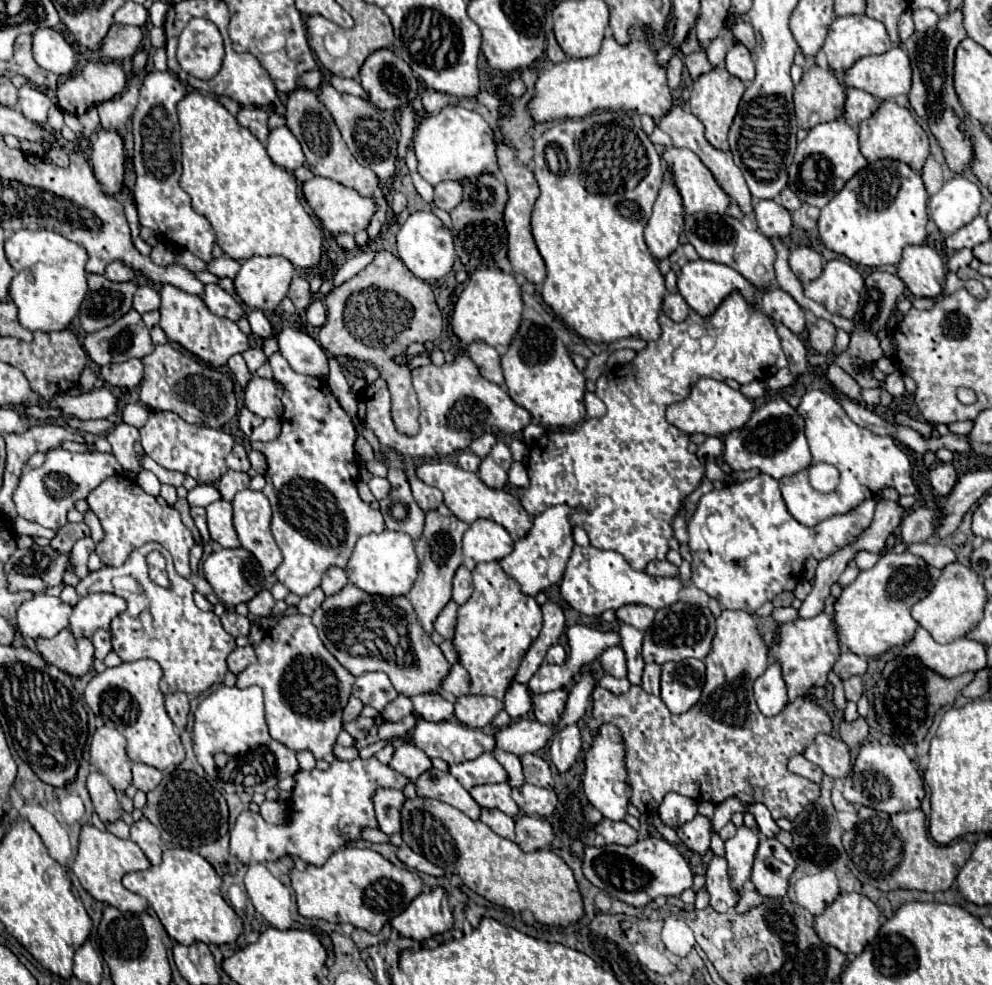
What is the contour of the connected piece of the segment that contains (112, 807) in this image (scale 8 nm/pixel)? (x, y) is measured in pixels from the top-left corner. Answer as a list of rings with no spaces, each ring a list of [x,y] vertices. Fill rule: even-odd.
[[[92,770],[88,774],[86,788],[90,792],[94,810],[100,816],[102,822],[114,822],[114,820],[120,818],[122,808],[120,808],[120,804],[116,800],[116,792],[114,792],[114,788],[110,786],[110,782],[100,772]]]

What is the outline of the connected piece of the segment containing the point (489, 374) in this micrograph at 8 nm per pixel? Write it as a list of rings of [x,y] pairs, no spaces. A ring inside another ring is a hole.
[[[476,342],[476,344],[470,344],[468,354],[486,380],[500,384],[500,386],[504,384],[502,368],[500,368],[500,354],[492,346],[488,346],[484,342]]]

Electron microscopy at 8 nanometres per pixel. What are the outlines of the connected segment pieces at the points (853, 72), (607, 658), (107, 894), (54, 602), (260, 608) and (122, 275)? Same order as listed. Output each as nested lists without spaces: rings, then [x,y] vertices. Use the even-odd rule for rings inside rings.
[[[902,48],[878,56],[864,56],[844,72],[844,84],[864,90],[878,100],[890,100],[910,92],[910,60]]]
[[[622,646],[606,648],[602,652],[602,656],[600,656],[600,662],[602,662],[602,668],[604,668],[606,674],[616,676],[616,678],[624,678],[626,676],[626,656],[624,656]]]
[[[92,824],[82,826],[78,854],[72,864],[72,872],[76,874],[76,878],[80,880],[84,890],[98,902],[106,902],[122,912],[144,912],[148,908],[148,902],[142,896],[126,890],[122,886],[122,876],[128,872],[134,872],[134,870],[146,870],[148,866],[150,866],[148,858],[132,840],[122,840],[122,838],[110,834],[108,830],[102,832]]]
[[[36,594],[34,598],[22,602],[18,608],[18,632],[24,638],[54,638],[60,630],[68,628],[72,606],[56,596]]]
[[[268,590],[258,592],[250,602],[248,602],[248,610],[252,616],[268,616],[274,608],[274,598]]]
[[[116,260],[116,262],[108,264],[104,276],[106,276],[108,280],[112,280],[112,282],[130,282],[130,280],[134,280],[134,270],[128,268],[124,262]]]

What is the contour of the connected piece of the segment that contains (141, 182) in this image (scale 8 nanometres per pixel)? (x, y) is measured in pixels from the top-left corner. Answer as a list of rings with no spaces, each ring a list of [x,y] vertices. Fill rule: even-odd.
[[[170,70],[148,72],[140,86],[138,106],[132,114],[134,172],[136,172],[134,198],[138,204],[138,218],[142,226],[158,232],[166,242],[170,242],[172,248],[176,250],[188,248],[204,262],[210,262],[216,234],[210,222],[202,214],[194,212],[190,196],[180,186],[182,150],[180,150],[180,124],[178,124],[176,104],[186,96],[186,92],[188,92],[186,86]]]

